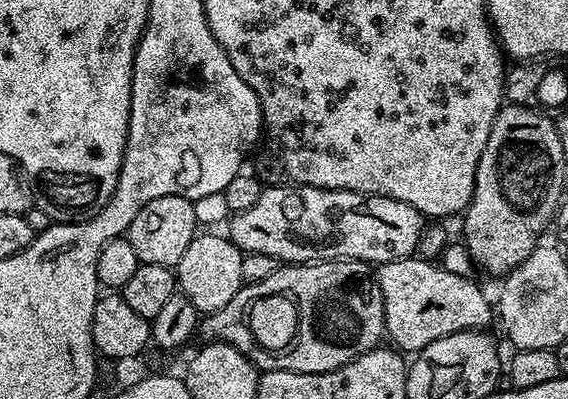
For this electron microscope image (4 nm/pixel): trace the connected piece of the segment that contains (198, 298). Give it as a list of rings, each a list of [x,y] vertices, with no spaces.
[[[199,233],[194,241],[185,249],[185,257],[181,257],[177,268],[177,287],[182,295],[189,297],[193,305],[201,313],[214,313],[225,309],[233,297],[245,285],[241,277],[241,261],[244,252],[236,243],[232,243],[226,234]]]

